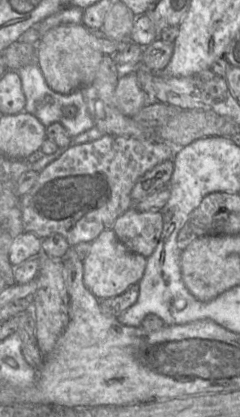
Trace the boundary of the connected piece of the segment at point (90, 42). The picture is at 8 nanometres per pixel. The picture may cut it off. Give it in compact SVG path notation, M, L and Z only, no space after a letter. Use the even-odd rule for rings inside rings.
M82 23L62 24L41 35L36 44L35 62L53 91L70 94L94 80L103 56L96 37Z

